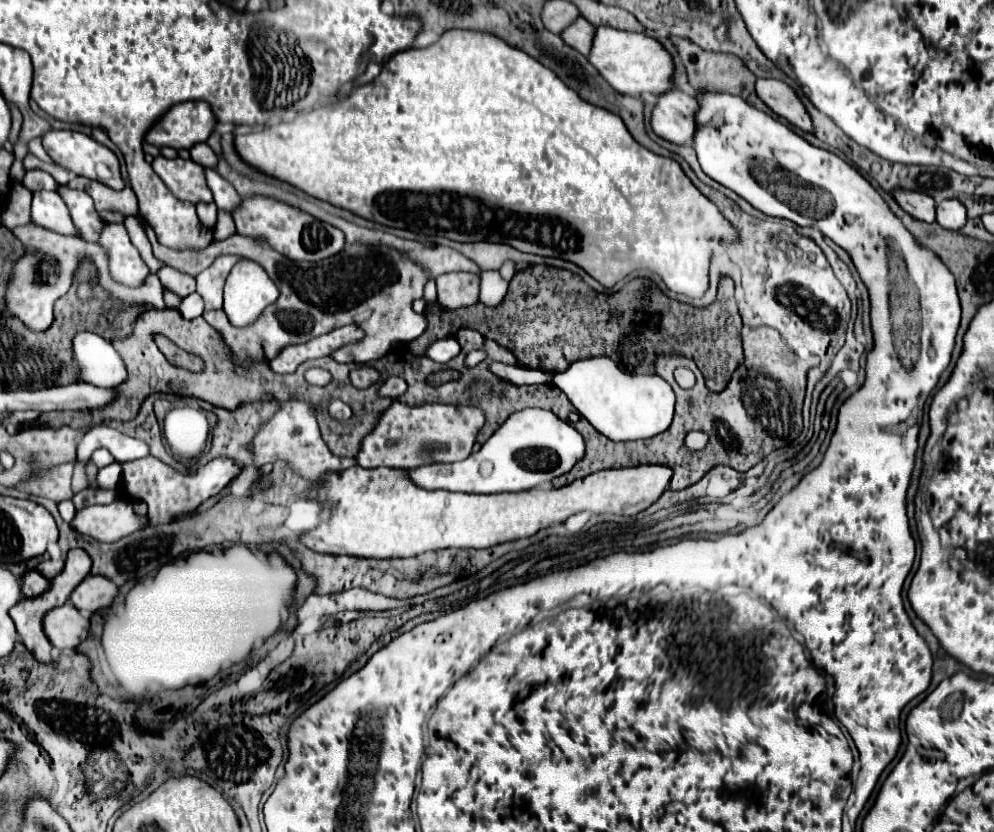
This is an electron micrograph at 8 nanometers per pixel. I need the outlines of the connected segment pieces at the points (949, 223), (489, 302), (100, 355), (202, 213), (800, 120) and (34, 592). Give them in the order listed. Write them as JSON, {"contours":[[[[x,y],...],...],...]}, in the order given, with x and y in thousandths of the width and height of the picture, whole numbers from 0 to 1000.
{"contours":[[[[949,240],[943,245],[943,269],[953,276],[967,276],[973,269],[973,250],[965,240]]],[[[484,327],[484,353],[482,363],[488,365],[490,370],[498,370],[504,365],[504,361],[510,353],[510,339],[502,332],[502,327]]],[[[79,399],[73,409],[73,428],[79,442],[79,459],[102,466],[116,466],[126,454],[126,438],[114,413],[96,399]]],[[[212,243],[212,245],[200,245],[200,250],[198,250],[198,260],[200,260],[200,264],[208,272],[208,274],[214,274],[216,269],[218,269],[218,250],[216,250],[216,245]]],[[[762,96],[762,115],[786,142],[794,144],[798,151],[810,156],[810,159],[818,159],[818,149],[816,142],[810,132],[810,127],[806,125],[806,120],[802,118],[802,113],[784,96]]],[[[29,685],[23,690],[23,702],[21,702],[21,712],[25,719],[33,719],[43,714],[49,707],[49,697],[45,697],[37,685]]]]}

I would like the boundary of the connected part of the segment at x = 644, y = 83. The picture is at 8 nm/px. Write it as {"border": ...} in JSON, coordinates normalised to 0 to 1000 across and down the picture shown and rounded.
{"border":[[[601,31],[595,63],[591,72],[603,84],[603,89],[623,111],[623,113],[647,113],[655,111],[659,115],[673,108],[675,89],[677,89],[677,72],[673,63],[659,48],[649,41],[641,38],[627,38],[613,31]]]}

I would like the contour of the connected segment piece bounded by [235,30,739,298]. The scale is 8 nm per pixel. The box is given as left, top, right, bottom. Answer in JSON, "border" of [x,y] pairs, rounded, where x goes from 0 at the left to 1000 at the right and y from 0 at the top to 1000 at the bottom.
{"border":[[[452,36],[432,58],[413,58],[399,63],[373,101],[359,106],[347,120],[331,125],[327,130],[319,130],[311,137],[303,137],[295,147],[277,149],[248,163],[236,163],[236,175],[246,195],[259,200],[267,209],[287,216],[303,226],[305,231],[319,236],[321,240],[333,243],[335,248],[349,250],[363,262],[393,274],[407,274],[426,284],[448,284],[458,291],[498,291],[510,293],[528,305],[564,310],[587,322],[609,346],[617,346],[635,327],[651,322],[661,327],[675,351],[689,353],[693,358],[707,358],[713,349],[713,317],[717,310],[715,288],[719,288],[721,293],[739,293],[743,288],[743,279],[739,279],[739,274],[731,269],[723,250],[719,250],[719,245],[715,245],[715,240],[711,240],[699,226],[683,195],[647,178],[643,171],[637,168],[623,139],[611,135],[609,130],[599,130],[597,125],[591,125],[591,120],[587,120],[570,101],[566,101],[566,96],[562,96],[562,91],[558,91],[554,82],[530,67],[530,63],[514,58],[508,48],[500,48],[500,43],[494,43],[494,38]]]}

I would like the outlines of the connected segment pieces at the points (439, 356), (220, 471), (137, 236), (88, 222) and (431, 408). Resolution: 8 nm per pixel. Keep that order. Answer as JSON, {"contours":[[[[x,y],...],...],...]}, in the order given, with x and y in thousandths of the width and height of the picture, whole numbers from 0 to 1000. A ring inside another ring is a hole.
{"contours":[[[[446,406],[446,409],[440,409],[436,411],[432,418],[430,418],[430,428],[436,430],[438,435],[452,435],[454,430],[458,430],[462,425],[462,413],[458,406]]],[[[148,548],[142,553],[130,553],[130,555],[122,555],[124,563],[124,582],[126,582],[126,594],[130,594],[134,601],[146,601],[150,608],[150,623],[152,630],[164,630],[164,627],[172,627],[174,620],[184,618],[184,615],[192,615],[196,613],[204,601],[220,594],[234,575],[238,575],[244,567],[244,558],[234,553],[234,550],[226,550],[226,548],[218,548],[212,555],[208,555],[206,560],[200,560],[198,567],[194,570],[182,570],[176,563],[168,560],[166,555]]],[[[130,260],[126,263],[125,270],[128,274],[128,279],[130,279],[132,291],[134,291],[135,296],[140,300],[146,317],[150,320],[150,325],[152,325],[154,329],[158,329],[166,317],[154,308],[153,296],[141,264],[135,260]]],[[[59,224],[57,231],[63,236],[69,255],[71,255],[71,262],[75,264],[75,272],[81,276],[81,286],[88,291],[98,291],[104,264],[100,262],[92,236],[81,228],[69,228],[65,224]]],[[[395,483],[381,502],[379,512],[365,526],[357,555],[365,563],[420,563],[428,558],[426,531],[448,531],[450,541],[440,553],[460,555],[474,546],[482,517],[488,510],[488,495],[482,488],[454,488],[454,486],[426,486],[409,488],[405,483]],[[426,543],[426,548],[424,548]]]]}

